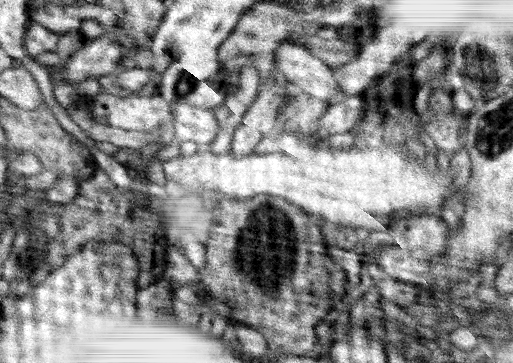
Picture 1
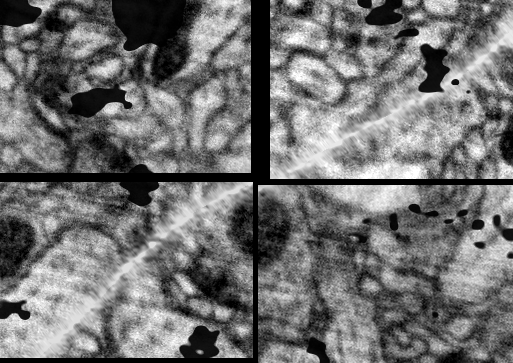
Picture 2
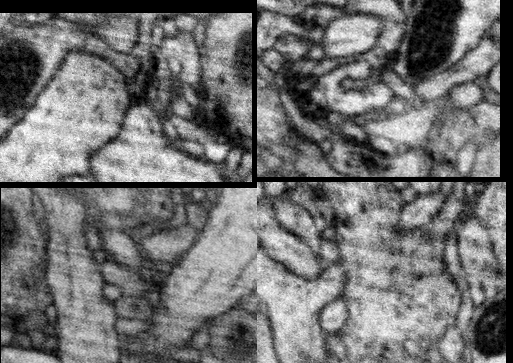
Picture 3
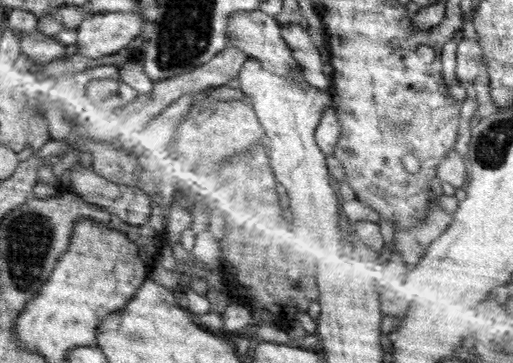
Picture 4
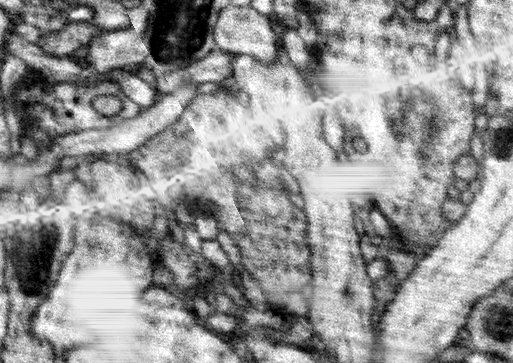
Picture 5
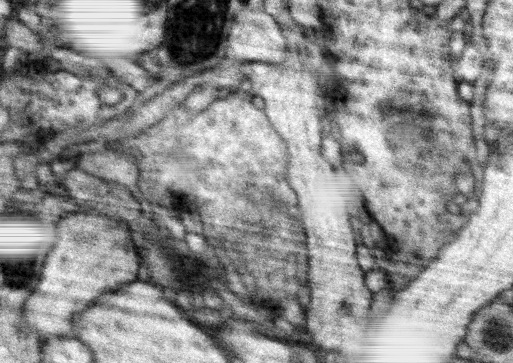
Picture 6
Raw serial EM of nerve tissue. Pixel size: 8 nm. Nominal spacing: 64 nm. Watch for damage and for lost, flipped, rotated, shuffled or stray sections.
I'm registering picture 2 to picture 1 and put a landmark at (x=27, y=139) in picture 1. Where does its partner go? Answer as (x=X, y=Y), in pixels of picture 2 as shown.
(x=5, y=125)

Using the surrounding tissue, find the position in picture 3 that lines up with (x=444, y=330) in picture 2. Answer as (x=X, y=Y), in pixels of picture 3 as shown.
(x=182, y=338)

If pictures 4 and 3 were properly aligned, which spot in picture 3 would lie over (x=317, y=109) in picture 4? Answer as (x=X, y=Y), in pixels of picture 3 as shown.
(x=318, y=294)

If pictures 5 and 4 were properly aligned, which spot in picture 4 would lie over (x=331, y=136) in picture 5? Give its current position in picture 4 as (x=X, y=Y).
(x=321, y=144)

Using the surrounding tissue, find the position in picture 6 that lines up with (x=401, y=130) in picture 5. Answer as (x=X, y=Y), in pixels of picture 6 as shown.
(x=399, y=142)

